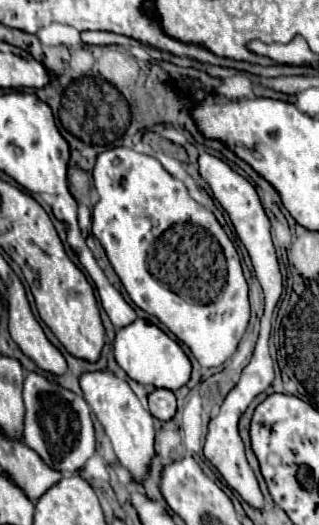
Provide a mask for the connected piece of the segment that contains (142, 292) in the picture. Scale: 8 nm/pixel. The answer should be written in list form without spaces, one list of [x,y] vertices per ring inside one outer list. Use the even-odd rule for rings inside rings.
[[[124,145],[112,147],[98,155],[92,175],[100,195],[92,211],[92,233],[102,243],[130,299],[188,345],[202,367],[220,367],[238,349],[250,321],[248,285],[230,237],[214,213],[196,203],[184,183],[174,179],[156,157]],[[158,281],[166,281],[168,289]],[[178,295],[198,305],[190,305]]]

